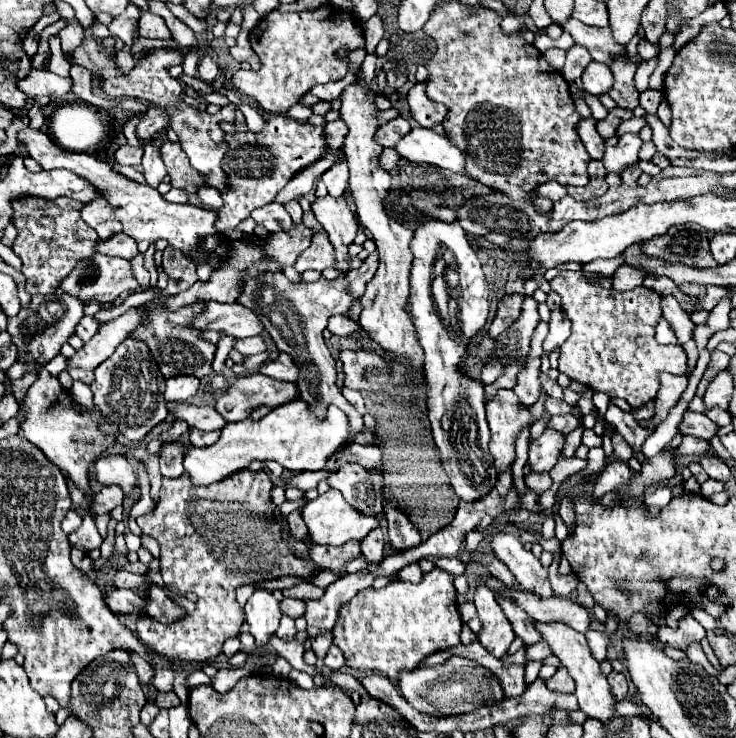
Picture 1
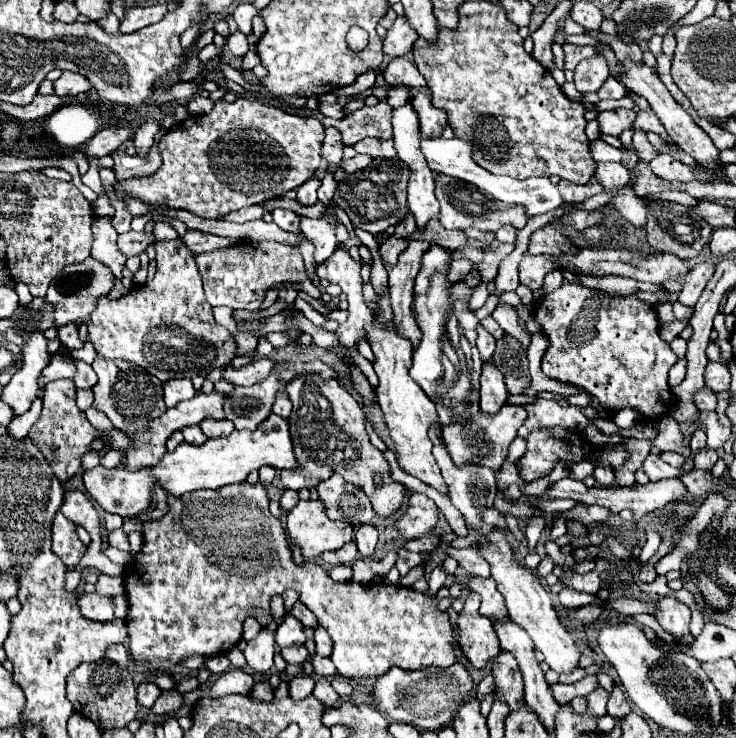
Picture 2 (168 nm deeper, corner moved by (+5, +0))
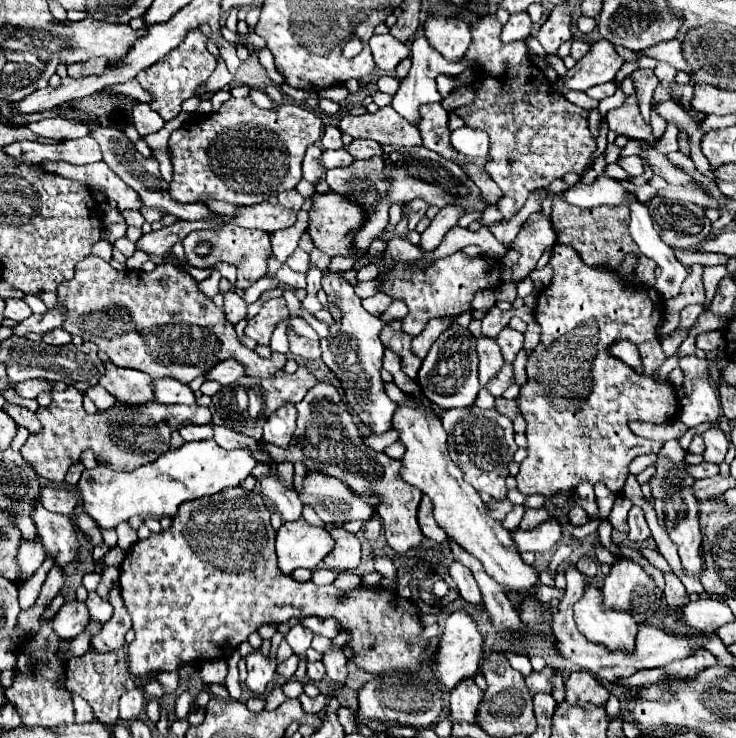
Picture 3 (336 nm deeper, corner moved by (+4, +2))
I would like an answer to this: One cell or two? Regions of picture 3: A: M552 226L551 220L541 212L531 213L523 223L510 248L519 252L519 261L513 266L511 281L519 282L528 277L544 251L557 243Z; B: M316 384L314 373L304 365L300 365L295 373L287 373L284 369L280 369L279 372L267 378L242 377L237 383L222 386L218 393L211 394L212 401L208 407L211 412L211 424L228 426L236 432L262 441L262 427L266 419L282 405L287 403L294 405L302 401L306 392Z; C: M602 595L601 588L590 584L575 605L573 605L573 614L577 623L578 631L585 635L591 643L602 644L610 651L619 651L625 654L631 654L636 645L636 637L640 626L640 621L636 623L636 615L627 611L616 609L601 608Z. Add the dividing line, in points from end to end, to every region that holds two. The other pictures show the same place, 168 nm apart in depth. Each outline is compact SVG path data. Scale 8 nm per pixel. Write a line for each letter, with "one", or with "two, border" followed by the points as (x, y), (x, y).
A: one
B: one
C: one

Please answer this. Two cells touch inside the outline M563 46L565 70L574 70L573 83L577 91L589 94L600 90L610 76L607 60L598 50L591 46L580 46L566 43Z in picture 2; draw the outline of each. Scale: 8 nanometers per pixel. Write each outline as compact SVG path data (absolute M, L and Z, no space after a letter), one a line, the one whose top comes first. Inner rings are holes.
M566 43L562 46L563 52L565 52L565 70L575 70L575 67L577 67L579 62L588 59L588 57L593 57L595 54L598 54L597 48L591 46L579 47L579 45L572 45L569 43Z
M595 54L578 63L574 70L573 83L577 91L582 94L589 94L600 90L601 86L610 76L607 60L602 54Z

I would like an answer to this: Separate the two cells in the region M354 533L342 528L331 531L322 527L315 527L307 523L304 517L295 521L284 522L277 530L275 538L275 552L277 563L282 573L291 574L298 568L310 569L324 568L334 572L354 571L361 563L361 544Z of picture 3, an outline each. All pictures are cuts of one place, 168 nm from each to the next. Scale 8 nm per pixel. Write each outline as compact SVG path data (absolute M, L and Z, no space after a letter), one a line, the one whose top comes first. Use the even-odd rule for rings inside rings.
M304 517L284 522L277 530L275 552L282 573L291 574L298 568L319 568L319 563L335 546L328 529L307 523Z
M342 528L330 531L335 539L335 546L319 563L319 568L333 570L334 572L354 571L361 563L361 542L354 533Z

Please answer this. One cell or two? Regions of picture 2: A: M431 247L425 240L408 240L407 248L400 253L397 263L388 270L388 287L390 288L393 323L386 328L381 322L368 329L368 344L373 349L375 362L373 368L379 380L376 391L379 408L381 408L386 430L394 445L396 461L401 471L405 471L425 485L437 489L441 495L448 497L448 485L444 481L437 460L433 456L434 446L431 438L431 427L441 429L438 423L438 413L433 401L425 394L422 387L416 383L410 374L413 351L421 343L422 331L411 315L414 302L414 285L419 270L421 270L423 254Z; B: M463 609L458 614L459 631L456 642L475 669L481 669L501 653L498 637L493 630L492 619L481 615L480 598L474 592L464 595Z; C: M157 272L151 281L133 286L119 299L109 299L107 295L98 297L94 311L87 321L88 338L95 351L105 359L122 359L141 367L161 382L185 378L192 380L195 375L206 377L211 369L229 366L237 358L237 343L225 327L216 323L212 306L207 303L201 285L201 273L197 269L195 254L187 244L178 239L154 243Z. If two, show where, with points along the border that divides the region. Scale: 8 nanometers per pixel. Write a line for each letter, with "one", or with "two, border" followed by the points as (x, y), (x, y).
A: two, border (393, 323), (395, 331), (411, 344), (413, 350)
B: one
C: one

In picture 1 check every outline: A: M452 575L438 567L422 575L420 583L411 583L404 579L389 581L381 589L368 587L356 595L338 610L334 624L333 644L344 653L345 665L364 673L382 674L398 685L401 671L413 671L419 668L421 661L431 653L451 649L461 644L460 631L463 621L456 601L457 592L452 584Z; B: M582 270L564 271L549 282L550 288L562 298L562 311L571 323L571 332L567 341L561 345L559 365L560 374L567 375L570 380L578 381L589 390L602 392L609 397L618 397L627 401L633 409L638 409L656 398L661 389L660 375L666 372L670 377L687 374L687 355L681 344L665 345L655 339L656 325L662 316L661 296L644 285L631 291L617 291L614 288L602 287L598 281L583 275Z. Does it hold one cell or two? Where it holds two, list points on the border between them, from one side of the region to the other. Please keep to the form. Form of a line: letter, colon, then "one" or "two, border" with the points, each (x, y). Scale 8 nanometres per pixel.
A: one
B: one

